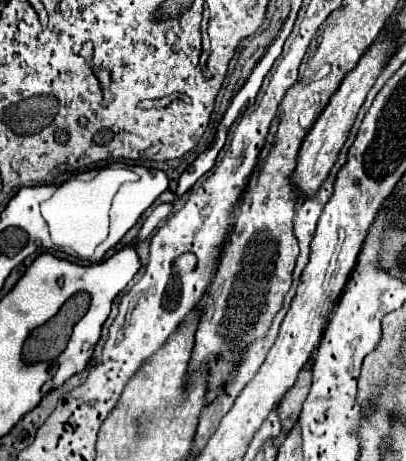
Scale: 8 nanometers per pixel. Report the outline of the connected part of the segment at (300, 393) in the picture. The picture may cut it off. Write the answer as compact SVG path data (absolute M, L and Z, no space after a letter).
M312 359L300 371L300 375L298 375L296 383L292 385L292 389L278 403L278 413L280 413L280 421L284 425L284 433L288 433L296 425L298 415L302 411L302 403L304 403L308 391L310 391L310 383L312 383Z

